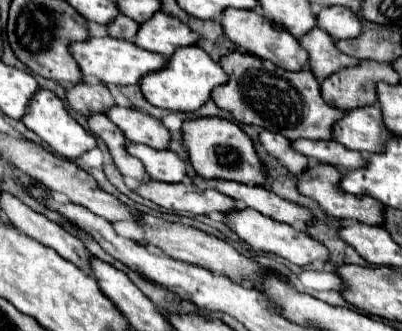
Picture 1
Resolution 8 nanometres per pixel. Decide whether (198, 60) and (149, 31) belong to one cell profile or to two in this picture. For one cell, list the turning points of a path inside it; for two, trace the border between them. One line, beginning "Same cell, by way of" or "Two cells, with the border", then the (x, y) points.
Two cells, with the border (167, 59), (170, 59), (176, 53), (176, 50), (179, 50), (181, 47), (198, 45)

